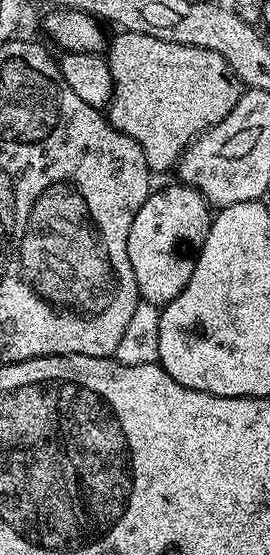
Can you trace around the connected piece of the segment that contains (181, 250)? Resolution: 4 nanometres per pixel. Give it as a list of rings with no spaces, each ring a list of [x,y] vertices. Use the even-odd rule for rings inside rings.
[[[175,185],[149,193],[134,216],[134,224],[130,224],[128,237],[130,268],[134,268],[141,299],[161,308],[186,288],[196,267],[194,255],[203,246],[214,217],[202,192],[193,186]]]

